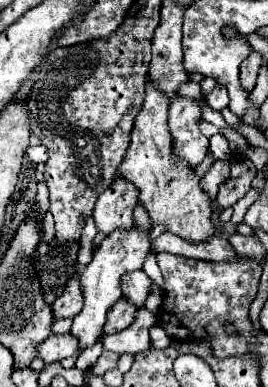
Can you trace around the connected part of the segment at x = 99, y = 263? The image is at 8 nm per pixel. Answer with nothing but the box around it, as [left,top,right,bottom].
[69,229,149,353]

